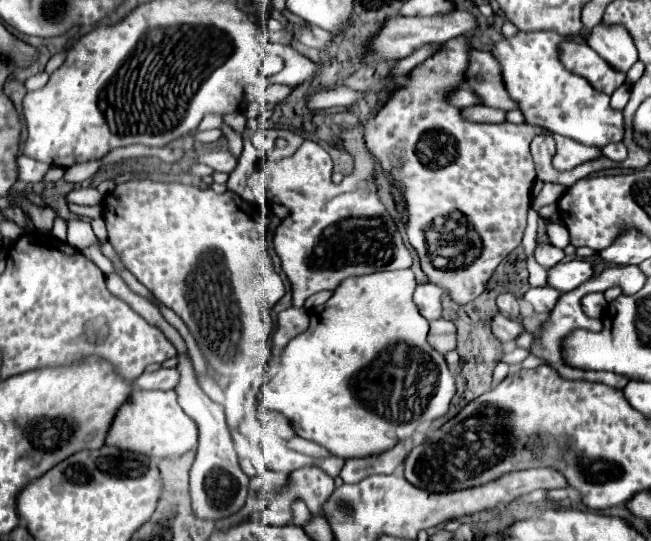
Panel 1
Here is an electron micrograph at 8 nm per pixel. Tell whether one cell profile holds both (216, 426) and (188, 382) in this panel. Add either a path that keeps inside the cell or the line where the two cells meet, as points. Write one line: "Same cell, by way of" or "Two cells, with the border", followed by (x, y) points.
Same cell, by way of (215, 426)

